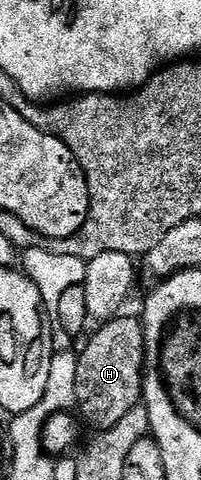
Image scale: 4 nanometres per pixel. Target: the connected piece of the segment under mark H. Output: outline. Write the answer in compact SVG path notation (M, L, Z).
M118 314L111 320L104 321L100 325L101 328L89 341L85 344L85 349L80 349L77 357L77 369L75 370L75 394L77 395L77 403L75 405L76 411L79 413L80 419L86 424L89 423L91 427L97 428L98 433L106 432L111 426L115 426L115 422L120 422L132 408L138 407L142 403L143 397L141 395L141 386L143 383L143 365L145 362L145 349L143 347L143 324L136 315L125 316L126 314Z

